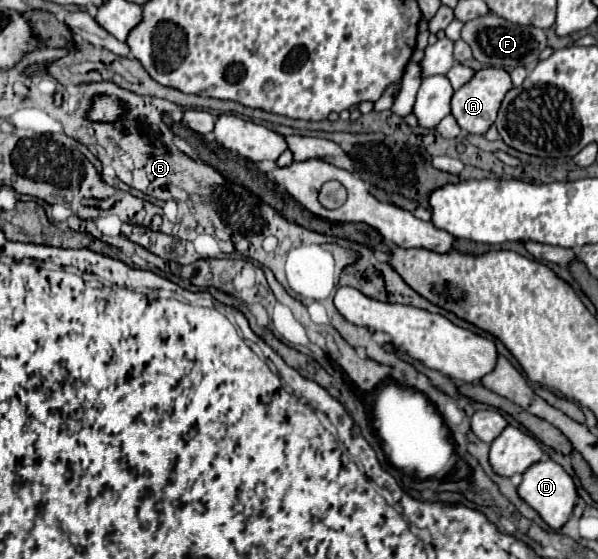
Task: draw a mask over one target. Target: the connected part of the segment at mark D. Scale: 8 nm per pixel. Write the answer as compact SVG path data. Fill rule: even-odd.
M545 460L539 464L533 464L525 474L523 482L519 484L519 496L553 528L559 530L571 516L575 500L577 500L577 488L573 478L553 460Z

